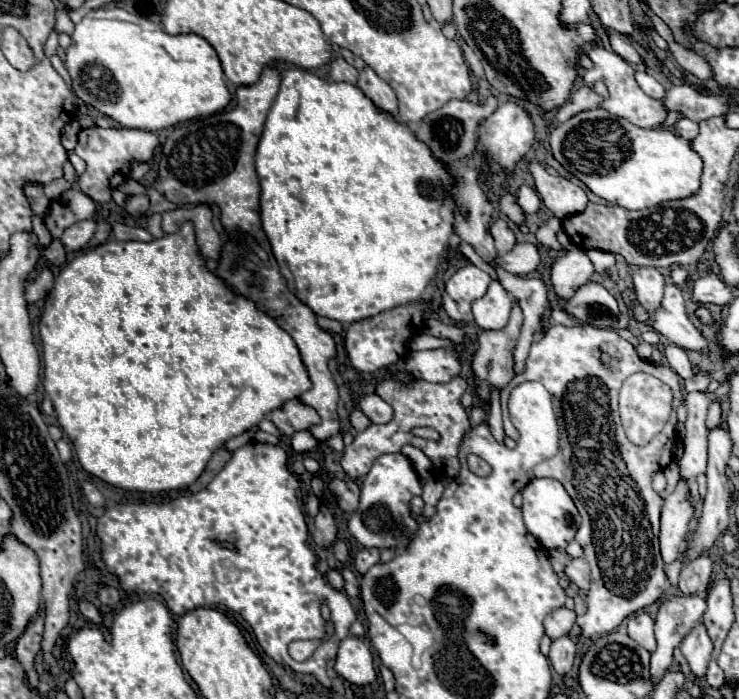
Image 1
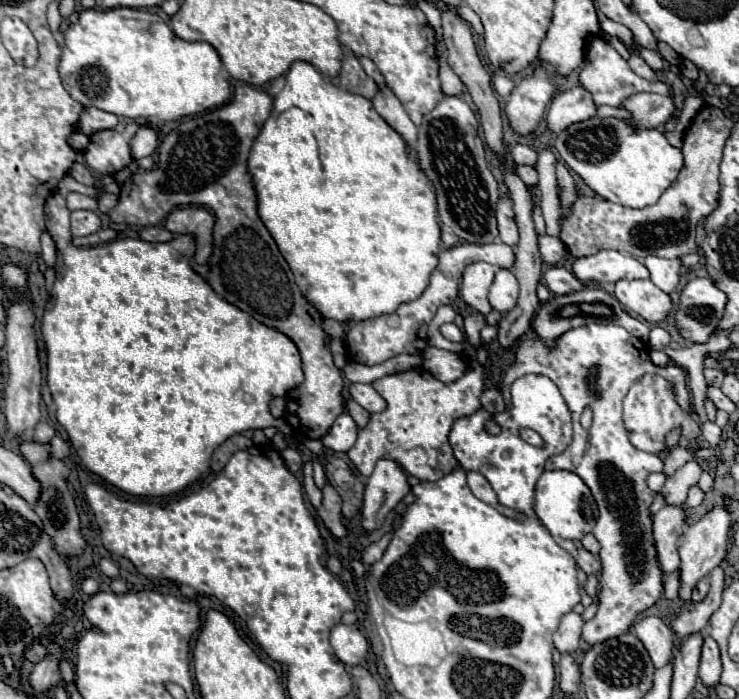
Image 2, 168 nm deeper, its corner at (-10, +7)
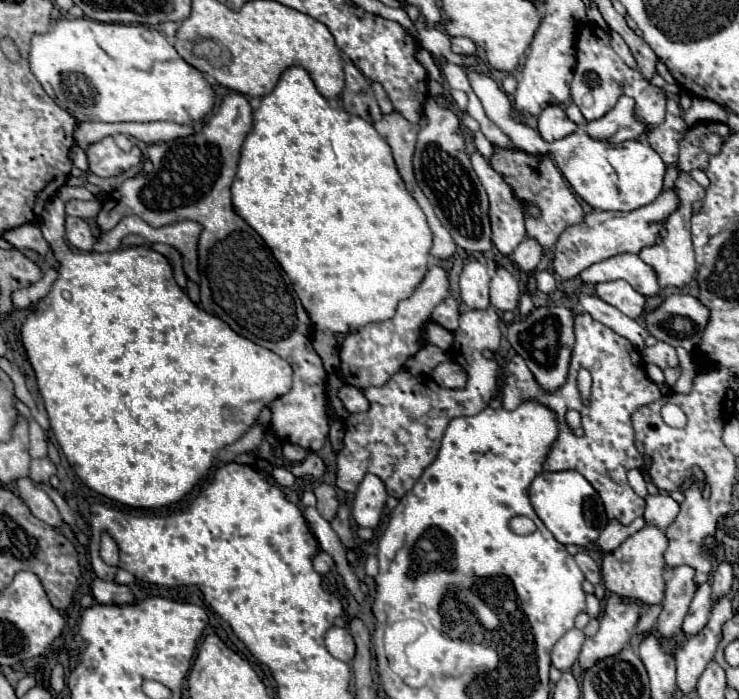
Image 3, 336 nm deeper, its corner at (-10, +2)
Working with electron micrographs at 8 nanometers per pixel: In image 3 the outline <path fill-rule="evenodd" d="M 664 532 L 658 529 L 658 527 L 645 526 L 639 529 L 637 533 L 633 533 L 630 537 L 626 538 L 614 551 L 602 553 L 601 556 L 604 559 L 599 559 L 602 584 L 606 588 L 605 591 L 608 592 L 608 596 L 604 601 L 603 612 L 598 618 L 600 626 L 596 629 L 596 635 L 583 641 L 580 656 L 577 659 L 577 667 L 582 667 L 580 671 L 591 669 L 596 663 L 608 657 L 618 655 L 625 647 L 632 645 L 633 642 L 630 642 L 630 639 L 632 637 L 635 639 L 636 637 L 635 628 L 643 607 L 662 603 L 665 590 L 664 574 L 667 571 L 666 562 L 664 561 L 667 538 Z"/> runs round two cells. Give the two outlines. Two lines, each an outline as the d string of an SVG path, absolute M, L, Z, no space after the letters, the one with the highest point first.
M645 526L626 538L614 551L602 553L604 559L599 559L602 584L608 594L628 602L640 603L643 607L662 603L665 590L664 574L667 571L664 561L667 538L664 532L658 527Z
M608 594L604 601L603 612L598 618L600 626L596 629L596 635L583 641L580 656L577 659L577 667L582 667L580 671L591 669L596 663L618 655L625 647L632 645L633 642L630 642L630 639L636 637L635 628L642 609L643 606L640 603L628 602L616 595Z

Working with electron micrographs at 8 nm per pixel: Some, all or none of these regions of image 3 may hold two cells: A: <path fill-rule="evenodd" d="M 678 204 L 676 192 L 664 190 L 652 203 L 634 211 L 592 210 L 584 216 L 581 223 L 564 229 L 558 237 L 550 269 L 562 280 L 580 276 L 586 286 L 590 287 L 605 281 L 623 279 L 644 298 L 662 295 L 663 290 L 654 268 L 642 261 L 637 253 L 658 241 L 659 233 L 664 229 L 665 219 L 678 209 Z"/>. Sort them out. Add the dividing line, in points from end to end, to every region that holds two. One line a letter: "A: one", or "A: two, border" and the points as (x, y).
A: two, border (636, 254), (634, 252), (614, 254), (591, 264), (580, 275)

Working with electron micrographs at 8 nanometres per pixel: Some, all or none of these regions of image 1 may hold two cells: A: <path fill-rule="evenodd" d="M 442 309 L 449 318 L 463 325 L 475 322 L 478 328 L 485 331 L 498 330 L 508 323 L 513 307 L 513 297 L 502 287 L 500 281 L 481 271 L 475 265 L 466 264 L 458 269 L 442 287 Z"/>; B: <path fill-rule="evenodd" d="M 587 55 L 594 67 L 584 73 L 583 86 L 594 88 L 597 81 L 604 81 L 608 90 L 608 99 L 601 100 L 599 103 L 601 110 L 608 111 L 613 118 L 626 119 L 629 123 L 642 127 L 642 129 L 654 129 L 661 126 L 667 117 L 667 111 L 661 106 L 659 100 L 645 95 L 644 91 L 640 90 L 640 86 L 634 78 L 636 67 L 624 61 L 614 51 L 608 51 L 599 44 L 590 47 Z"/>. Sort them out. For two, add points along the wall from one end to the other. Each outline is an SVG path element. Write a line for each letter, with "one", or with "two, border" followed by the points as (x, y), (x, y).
A: two, border (494, 279), (489, 283), (485, 292), (470, 307), (475, 321)
B: one

